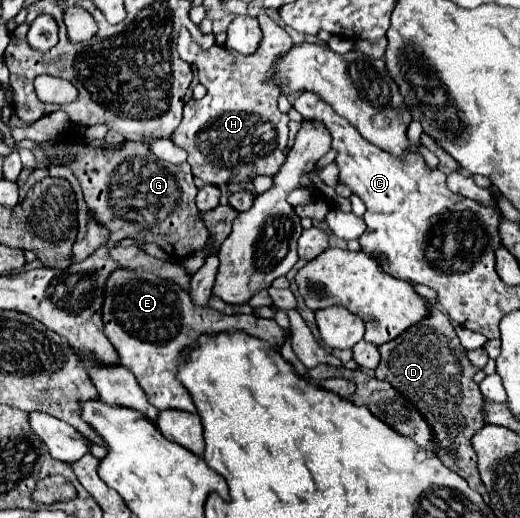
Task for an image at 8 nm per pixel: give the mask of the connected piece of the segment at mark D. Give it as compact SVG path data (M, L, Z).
M426 306L428 316L424 320L410 326L406 332L402 332L402 336L380 346L382 362L376 368L376 378L386 380L398 388L398 392L402 392L402 396L406 396L418 408L418 412L426 416L426 422L430 422L432 430L434 452L488 502L486 488L476 468L476 454L470 444L470 438L476 434L476 430L486 424L482 412L484 396L478 384L472 380L478 370L466 358L466 350L462 348L450 318L436 306Z

